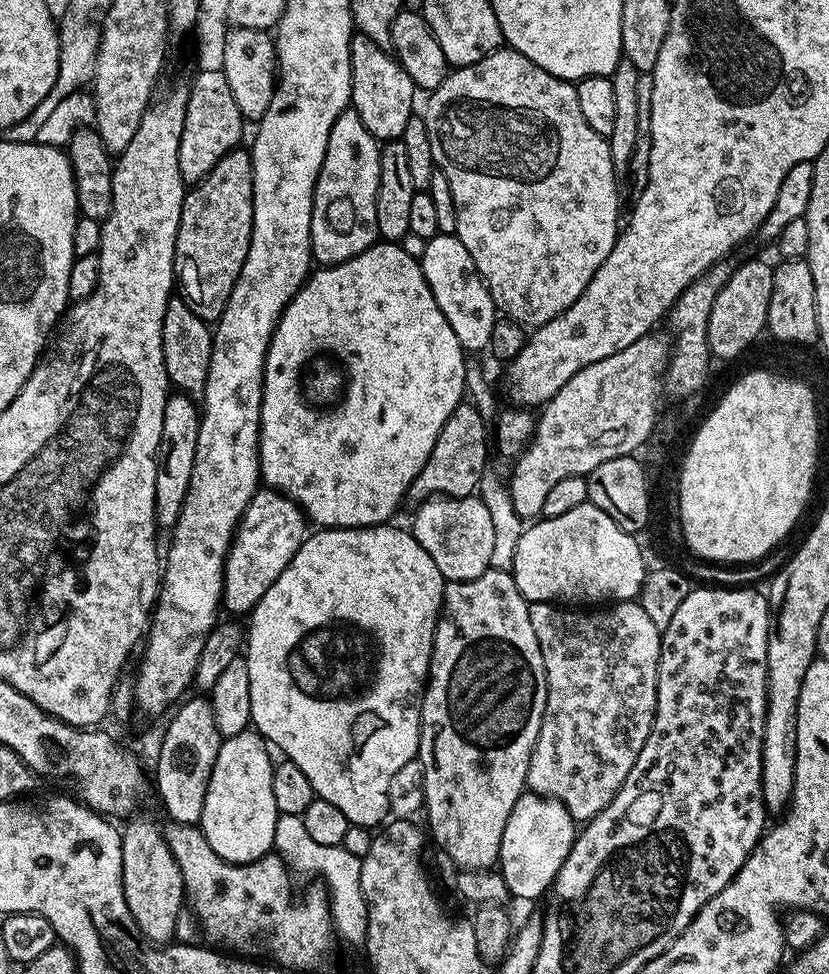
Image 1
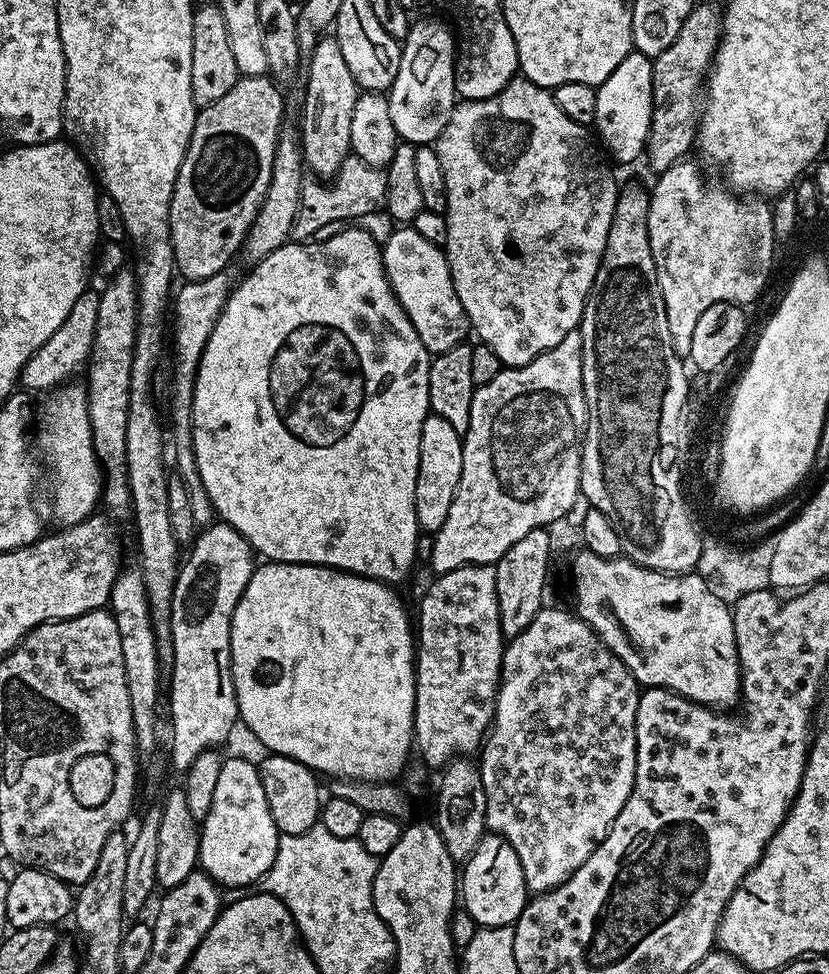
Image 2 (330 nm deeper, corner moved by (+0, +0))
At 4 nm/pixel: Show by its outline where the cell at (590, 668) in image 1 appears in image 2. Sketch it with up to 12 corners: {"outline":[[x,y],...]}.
{"outline":[[575,611],[511,637],[485,829],[554,890],[630,798],[642,688]]}

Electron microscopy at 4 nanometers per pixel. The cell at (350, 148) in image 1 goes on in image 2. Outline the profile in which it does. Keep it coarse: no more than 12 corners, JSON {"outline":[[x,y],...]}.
{"outline":[[335,35],[306,66],[300,146],[327,182],[351,153],[358,85]]}

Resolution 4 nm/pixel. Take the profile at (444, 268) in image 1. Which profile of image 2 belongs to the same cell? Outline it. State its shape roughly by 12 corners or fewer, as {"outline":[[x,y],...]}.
{"outline":[[411,226],[382,244],[386,278],[422,346],[465,343],[445,249]]}

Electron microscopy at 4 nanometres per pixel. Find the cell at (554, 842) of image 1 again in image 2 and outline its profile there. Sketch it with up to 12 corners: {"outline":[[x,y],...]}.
{"outline":[[485,834],[462,865],[463,911],[515,925],[530,893],[504,836]]}

